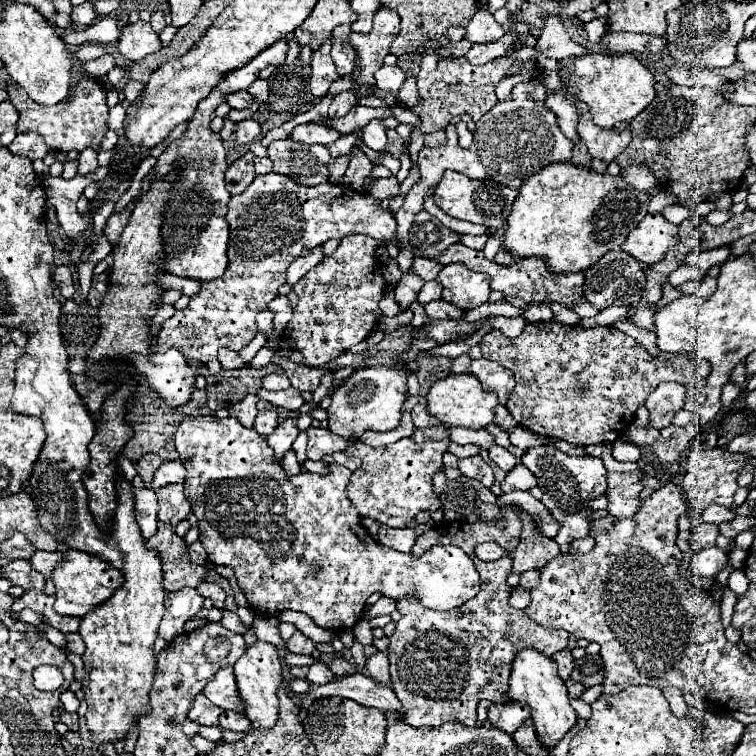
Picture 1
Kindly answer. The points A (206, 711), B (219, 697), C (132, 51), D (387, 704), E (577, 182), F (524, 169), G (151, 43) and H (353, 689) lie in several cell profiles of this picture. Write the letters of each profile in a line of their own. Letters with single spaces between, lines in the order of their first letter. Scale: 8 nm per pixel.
A
B
C G
D H
E
F

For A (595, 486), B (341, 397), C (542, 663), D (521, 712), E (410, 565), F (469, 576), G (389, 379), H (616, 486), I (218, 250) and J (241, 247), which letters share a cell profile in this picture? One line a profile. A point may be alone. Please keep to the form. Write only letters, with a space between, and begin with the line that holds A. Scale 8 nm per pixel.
A
B G
C
D
E F
H
I
J

